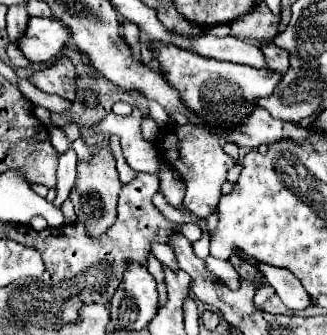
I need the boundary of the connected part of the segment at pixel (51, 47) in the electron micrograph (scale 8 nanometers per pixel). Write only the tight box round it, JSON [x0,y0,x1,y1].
[19,17,71,63]

